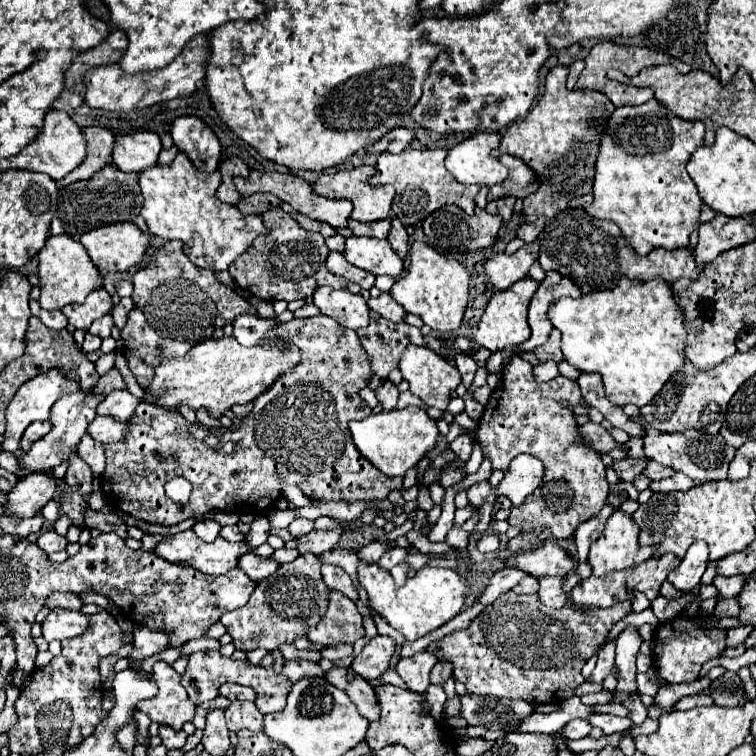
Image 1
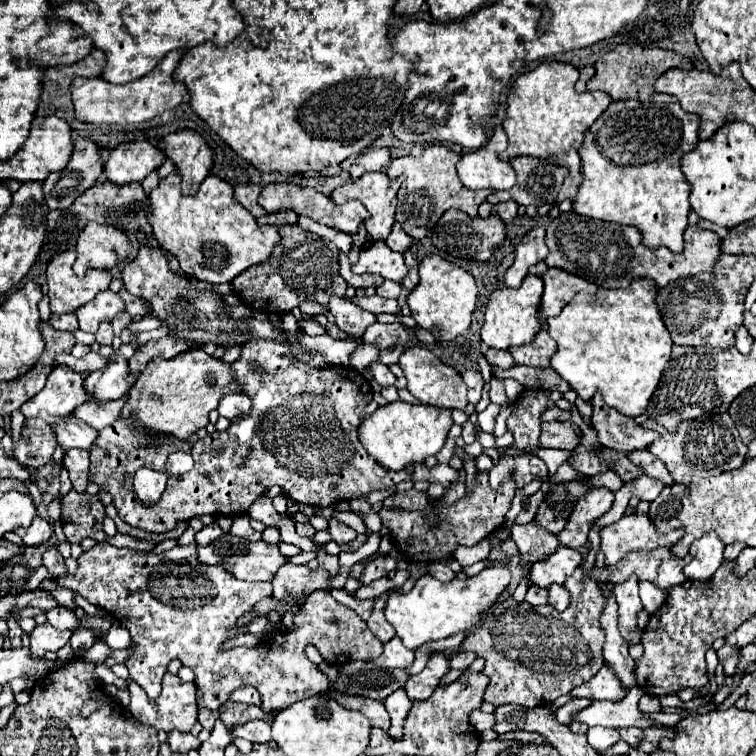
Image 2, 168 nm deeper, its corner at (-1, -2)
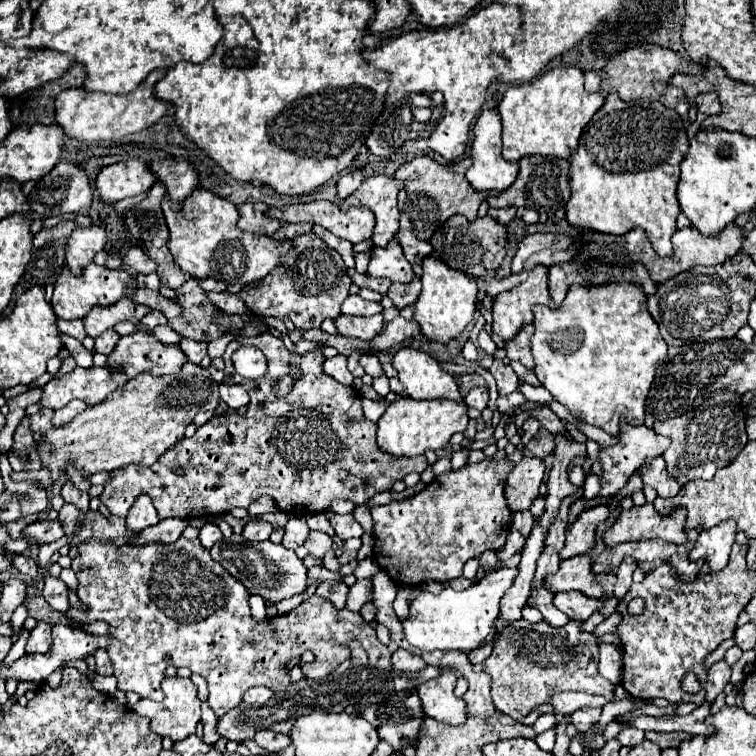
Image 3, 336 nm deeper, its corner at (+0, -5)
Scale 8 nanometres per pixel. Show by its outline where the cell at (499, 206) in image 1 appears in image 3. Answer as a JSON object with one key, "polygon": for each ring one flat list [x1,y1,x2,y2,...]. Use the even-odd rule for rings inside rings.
{"polygon":[[511,206,511,208,489,208,489,216,493,220,497,220,499,224,509,224,515,218,515,212,517,212,515,206]]}

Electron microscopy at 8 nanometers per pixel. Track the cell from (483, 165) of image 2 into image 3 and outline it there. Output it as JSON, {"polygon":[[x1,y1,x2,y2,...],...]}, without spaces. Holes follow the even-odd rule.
{"polygon":[[483,110,481,116,477,118,477,122,473,126,471,158,473,158,473,166,467,170,467,180,471,182,471,186,475,190,479,190,479,192,483,192,483,190,503,192,515,182,519,166,515,162,507,162,501,158,501,120,499,120,497,110]]}

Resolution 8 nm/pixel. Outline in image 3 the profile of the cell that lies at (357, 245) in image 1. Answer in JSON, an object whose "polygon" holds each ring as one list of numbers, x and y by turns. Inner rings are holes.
{"polygon":[[391,240,385,248,373,248,371,250,371,262,367,268,369,276,383,276,391,282,411,282,413,268,403,256,403,250,397,240]]}

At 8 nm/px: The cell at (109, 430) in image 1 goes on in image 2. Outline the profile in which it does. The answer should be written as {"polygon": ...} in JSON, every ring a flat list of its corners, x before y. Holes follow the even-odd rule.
{"polygon":[[74,415,64,419,62,423,56,423,54,433,56,433,56,441,62,445,64,451,68,451,72,447,80,447,80,449,88,451,98,435,96,429,80,423,80,419,76,419]]}

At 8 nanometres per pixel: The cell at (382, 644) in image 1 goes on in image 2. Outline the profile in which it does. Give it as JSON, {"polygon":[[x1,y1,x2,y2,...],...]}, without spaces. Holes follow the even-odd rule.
{"polygon":[[395,636,389,642,384,644,382,655,373,662,378,663,378,667,383,669,406,669,414,661,414,652,407,649,401,639]]}

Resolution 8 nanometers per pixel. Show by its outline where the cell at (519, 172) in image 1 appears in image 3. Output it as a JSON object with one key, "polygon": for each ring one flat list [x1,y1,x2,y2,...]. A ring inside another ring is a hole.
{"polygon":[[525,156,519,160,519,176,511,184,511,188,503,190,497,196,487,198,487,202,493,208,523,206,523,208,533,208,537,212,557,212,559,208,565,208,569,194,571,194,571,186,569,186,569,162,567,160,547,158,547,156]]}

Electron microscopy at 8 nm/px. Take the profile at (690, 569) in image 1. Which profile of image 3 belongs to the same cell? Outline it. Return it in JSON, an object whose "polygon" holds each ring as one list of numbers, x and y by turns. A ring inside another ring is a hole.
{"polygon":[[721,522,711,530,703,530,703,534,699,534,695,542,695,548,689,552,689,560,705,560,711,572,723,570,727,566,729,552,735,542,735,534,735,522]]}

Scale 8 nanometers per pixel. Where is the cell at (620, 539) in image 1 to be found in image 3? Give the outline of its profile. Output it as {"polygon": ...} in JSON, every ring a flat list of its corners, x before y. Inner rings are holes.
{"polygon":[[645,504,639,508,633,506,629,512,623,510,619,514,615,524,603,534,603,542,605,542,605,548,609,548,609,550,613,550,621,542,639,542,639,540,655,540,655,538,661,538,661,540,671,542,671,544,685,544,693,538,693,534,699,534,699,530,687,534,683,526,685,526,685,510,675,510,675,514,663,516,663,514,655,512,653,504]]}

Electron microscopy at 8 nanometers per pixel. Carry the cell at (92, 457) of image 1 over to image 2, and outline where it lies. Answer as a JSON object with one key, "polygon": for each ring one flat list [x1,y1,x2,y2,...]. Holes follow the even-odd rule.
{"polygon":[[72,449,66,453,62,465,66,467,66,471,70,473,72,479,72,489,84,493,84,489,88,487,88,465,90,465,90,457,88,451,80,451,80,449]]}

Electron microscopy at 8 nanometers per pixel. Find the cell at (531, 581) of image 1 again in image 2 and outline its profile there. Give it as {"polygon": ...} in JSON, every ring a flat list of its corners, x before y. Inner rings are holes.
{"polygon":[[530,585,528,593,526,593,526,601,530,605,544,605,544,603,548,603,548,591,540,589,536,585]]}

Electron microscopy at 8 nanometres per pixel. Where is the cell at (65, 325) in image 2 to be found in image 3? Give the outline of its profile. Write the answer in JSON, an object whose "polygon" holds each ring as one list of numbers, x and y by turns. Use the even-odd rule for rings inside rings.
{"polygon":[[57,320,57,328,63,334,69,334,73,338,77,338,79,342,83,342,83,338,87,336,83,330,83,322,81,320]]}

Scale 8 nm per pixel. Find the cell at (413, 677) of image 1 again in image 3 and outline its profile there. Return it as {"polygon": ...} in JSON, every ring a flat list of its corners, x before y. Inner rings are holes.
{"polygon":[[443,668,439,678,433,678,417,688,423,712,445,724,461,724,467,716,465,702,453,694,457,676,453,668]]}

